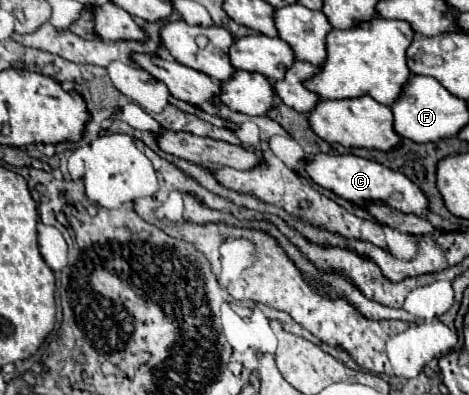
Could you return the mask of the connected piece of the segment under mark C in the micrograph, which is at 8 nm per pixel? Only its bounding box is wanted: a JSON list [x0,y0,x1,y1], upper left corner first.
[306,154,428,218]

